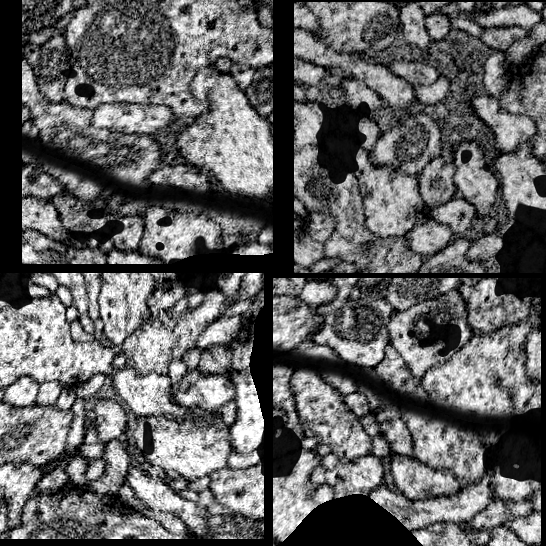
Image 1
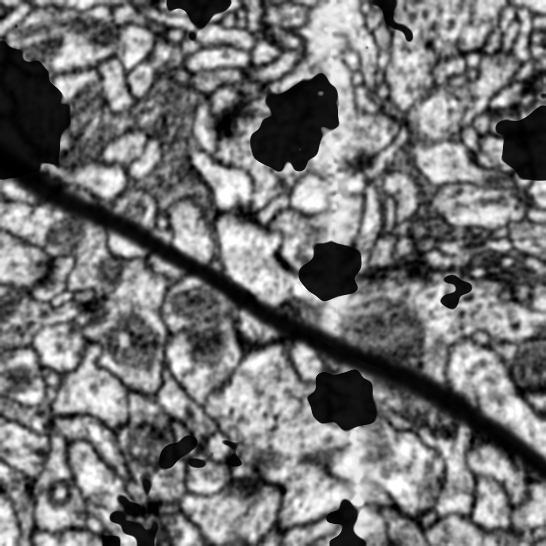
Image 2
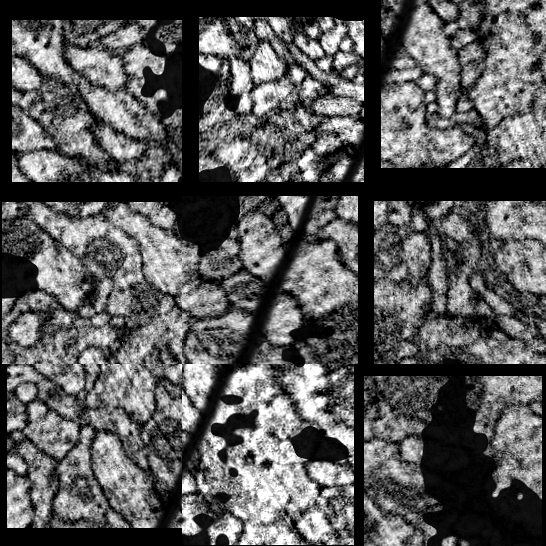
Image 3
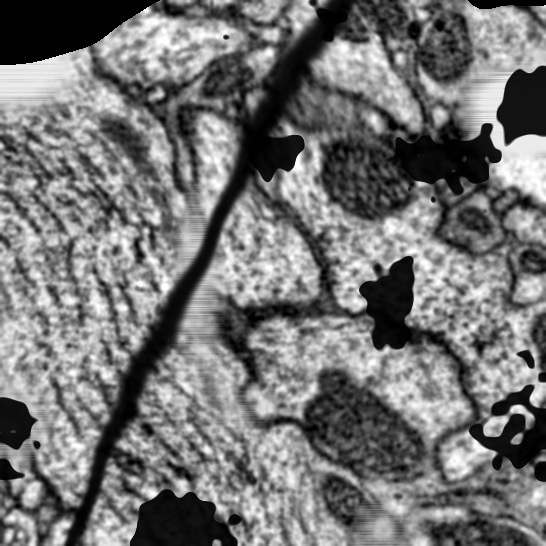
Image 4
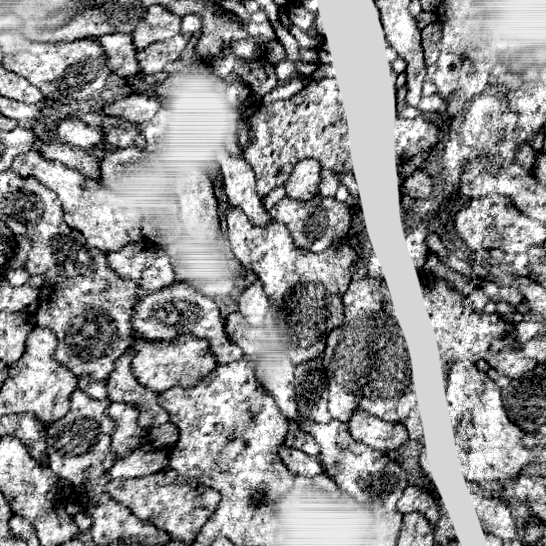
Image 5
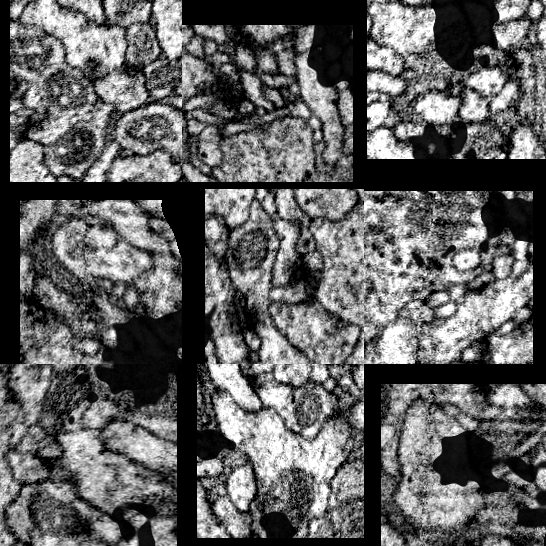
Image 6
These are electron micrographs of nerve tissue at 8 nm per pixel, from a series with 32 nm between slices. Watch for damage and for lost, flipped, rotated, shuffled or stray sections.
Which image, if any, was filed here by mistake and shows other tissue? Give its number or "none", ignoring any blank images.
4

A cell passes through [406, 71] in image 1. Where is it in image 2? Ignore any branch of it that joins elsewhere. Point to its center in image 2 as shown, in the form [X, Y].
[129, 147]

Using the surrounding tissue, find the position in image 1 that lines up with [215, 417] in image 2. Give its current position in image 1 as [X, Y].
[429, 391]

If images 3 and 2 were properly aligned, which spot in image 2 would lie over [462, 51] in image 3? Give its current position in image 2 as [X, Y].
[374, 31]

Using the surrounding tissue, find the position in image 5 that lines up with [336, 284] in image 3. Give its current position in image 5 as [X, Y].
[287, 264]

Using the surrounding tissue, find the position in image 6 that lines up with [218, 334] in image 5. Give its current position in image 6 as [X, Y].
[202, 520]

